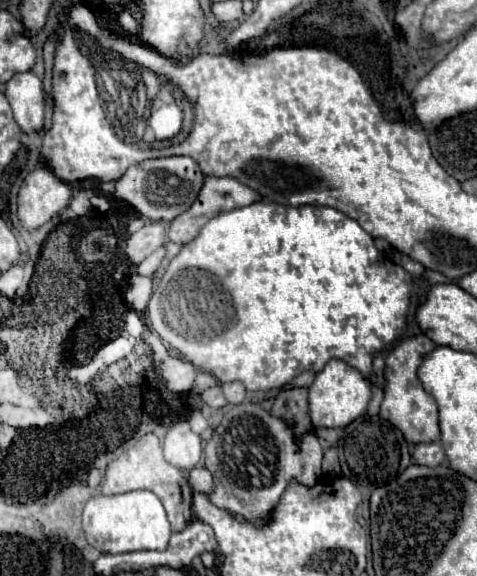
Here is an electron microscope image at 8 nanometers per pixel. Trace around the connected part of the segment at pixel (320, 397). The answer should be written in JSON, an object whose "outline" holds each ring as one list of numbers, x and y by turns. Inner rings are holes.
{"outline":[[333,358,327,362,327,366,315,376,315,382,309,386,309,412,315,426,325,428,345,428,355,418,365,414,367,404,371,400,373,392,365,376,355,370,353,366]]}

